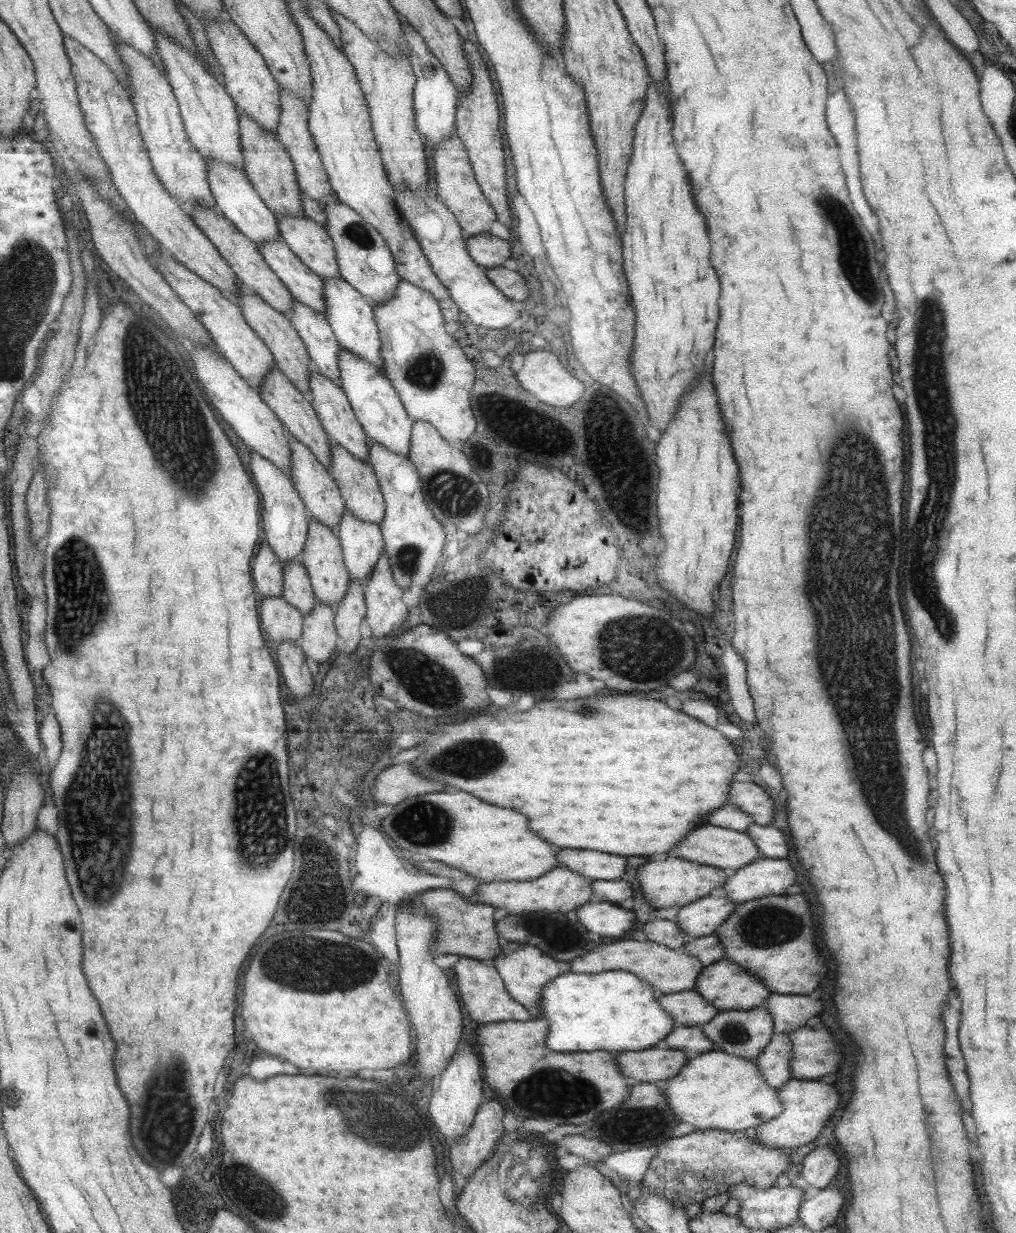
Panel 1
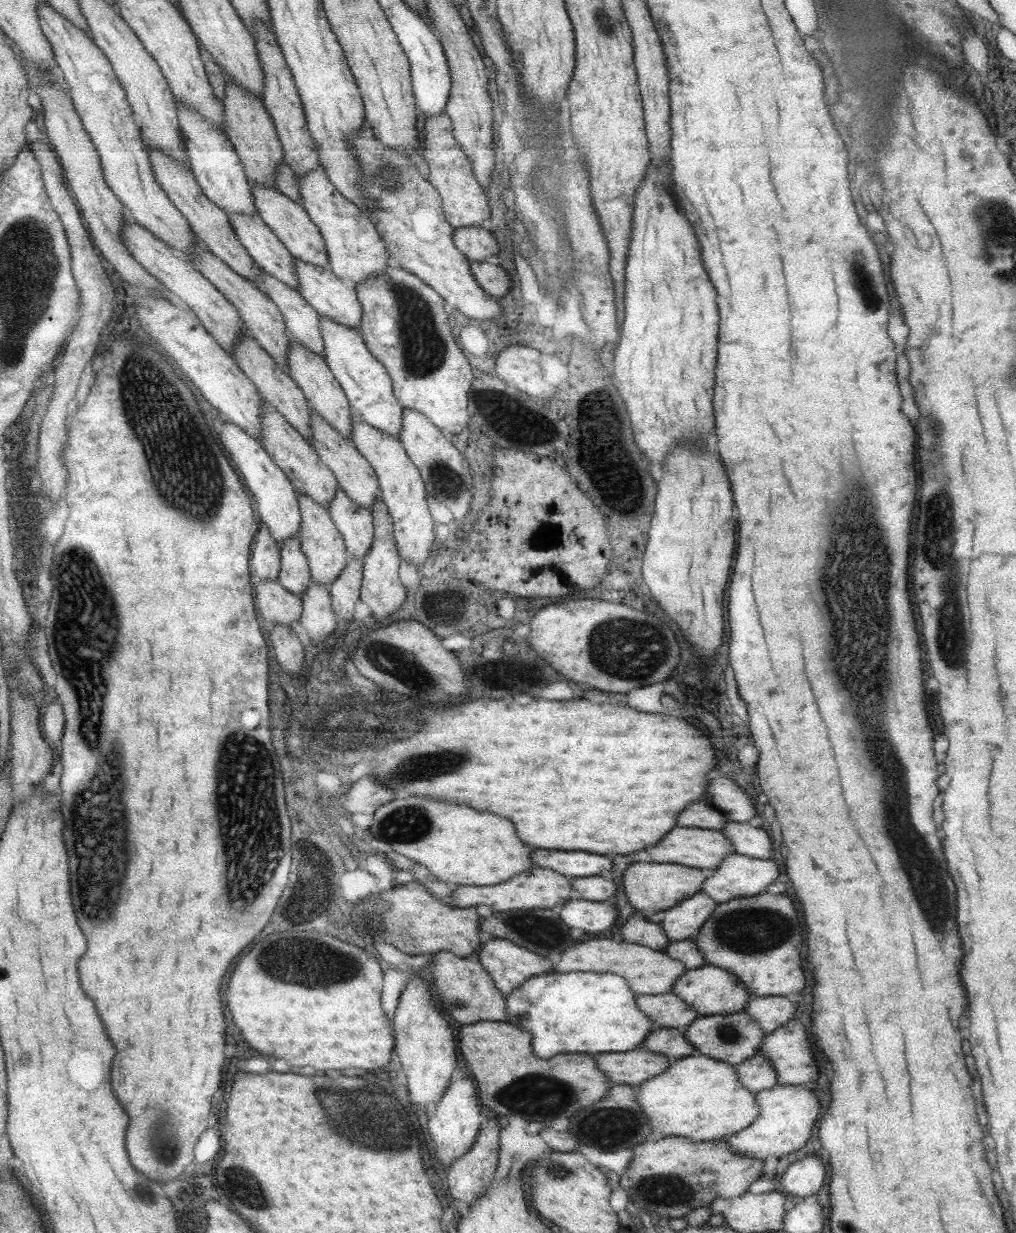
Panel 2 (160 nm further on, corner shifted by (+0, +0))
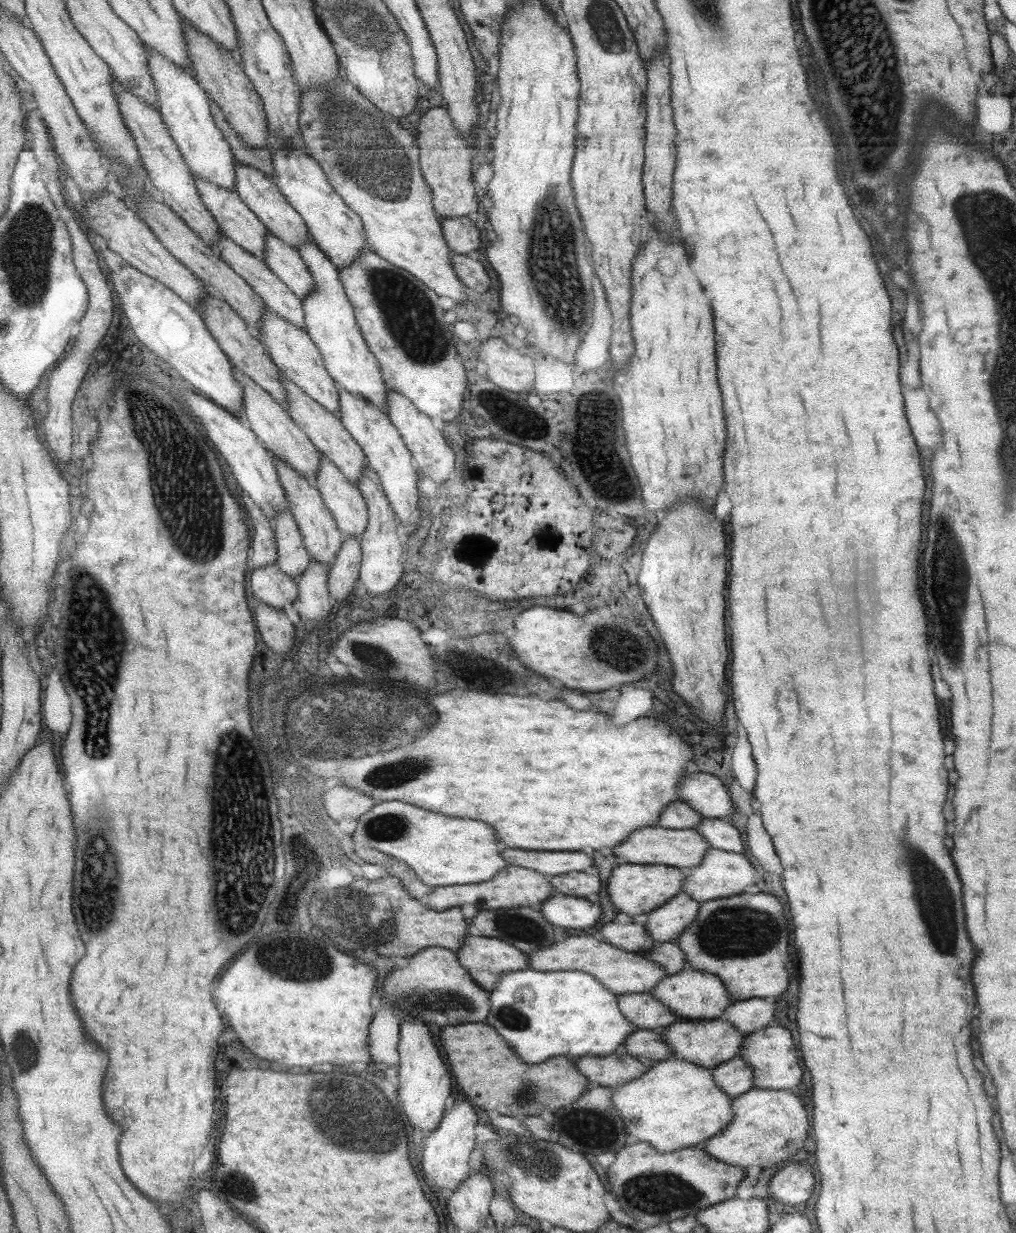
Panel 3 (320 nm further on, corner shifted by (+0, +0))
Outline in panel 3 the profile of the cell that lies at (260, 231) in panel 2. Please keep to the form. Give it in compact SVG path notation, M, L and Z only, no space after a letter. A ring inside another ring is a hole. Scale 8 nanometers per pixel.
M193 174L194 184L196 185L203 205L211 214L214 214L218 227L222 230L222 234L227 239L233 241L237 246L243 248L244 251L250 252L253 256L262 260L264 251L265 236L267 229L264 224L255 217L255 214L243 203L234 190L218 187L217 185L204 181L201 177L195 177Z

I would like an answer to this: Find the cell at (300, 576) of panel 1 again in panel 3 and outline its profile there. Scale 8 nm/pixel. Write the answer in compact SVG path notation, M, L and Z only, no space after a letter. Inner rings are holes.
M288 509L275 513L271 520L276 540L276 565L285 575L297 578L309 564L311 556L303 546L302 536Z

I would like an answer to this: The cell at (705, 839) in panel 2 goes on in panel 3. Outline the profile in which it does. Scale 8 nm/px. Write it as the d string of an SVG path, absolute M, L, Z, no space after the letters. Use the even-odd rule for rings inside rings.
M661 826L639 828L631 832L621 844L613 846L613 854L621 856L629 864L661 864L675 868L689 868L697 866L709 848L708 842L694 829L672 830Z

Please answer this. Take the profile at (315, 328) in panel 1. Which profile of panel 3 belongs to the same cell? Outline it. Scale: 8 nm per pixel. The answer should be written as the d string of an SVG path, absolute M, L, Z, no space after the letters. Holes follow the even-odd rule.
M224 235L211 248L223 261L226 261L233 272L240 278L243 278L251 287L251 290L263 301L267 310L273 311L277 316L288 320L289 323L293 323L296 327L304 330L304 312L300 298L295 296L279 278L275 277L260 258L253 256L250 252L244 251L243 248L237 246L237 244L227 239L227 236Z

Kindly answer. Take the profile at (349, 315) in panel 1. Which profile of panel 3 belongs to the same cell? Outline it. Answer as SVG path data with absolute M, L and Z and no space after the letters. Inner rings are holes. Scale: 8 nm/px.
M267 231L262 261L269 271L297 297L306 297L314 287L309 268L304 265L299 253Z

